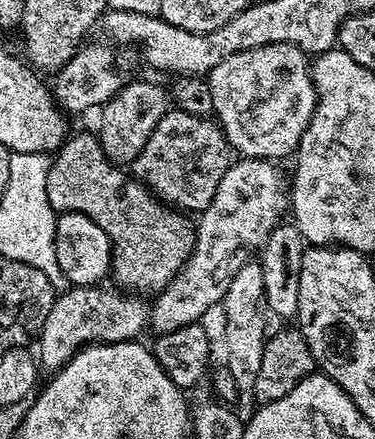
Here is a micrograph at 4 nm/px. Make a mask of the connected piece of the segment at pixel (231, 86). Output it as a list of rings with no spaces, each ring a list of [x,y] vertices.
[[[271,44],[237,52],[217,64],[205,79],[213,97],[216,119],[230,147],[241,153],[238,155],[249,160],[278,160],[296,153],[317,102],[309,60],[304,51],[295,45]]]

